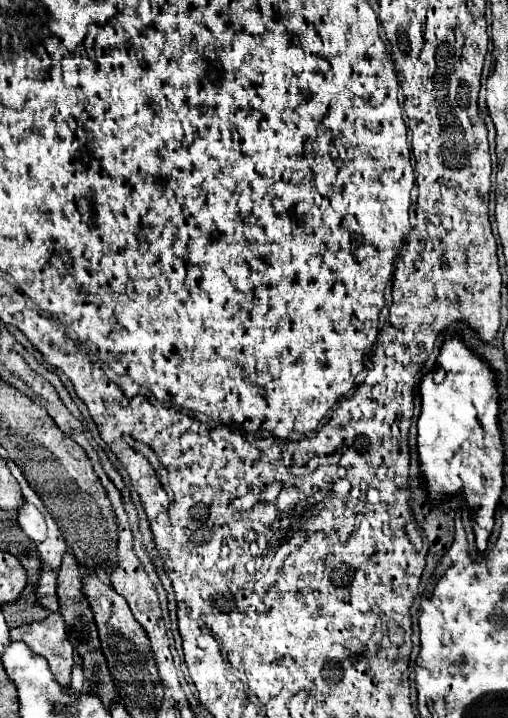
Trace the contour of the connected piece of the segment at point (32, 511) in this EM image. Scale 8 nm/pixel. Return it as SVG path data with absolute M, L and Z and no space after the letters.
M24 504L22 510L18 510L18 524L20 528L26 532L26 534L40 534L44 540L46 536L46 522L44 522L44 516L32 506L32 504Z

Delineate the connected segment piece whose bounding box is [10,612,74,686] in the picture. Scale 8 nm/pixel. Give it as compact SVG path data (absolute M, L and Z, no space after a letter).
M60 612L50 614L48 618L44 618L40 622L12 628L10 638L12 640L22 638L32 650L36 650L36 654L42 654L48 660L56 682L60 682L62 686L70 684L70 672L72 672L72 664L74 664L74 648L68 642L64 618Z

